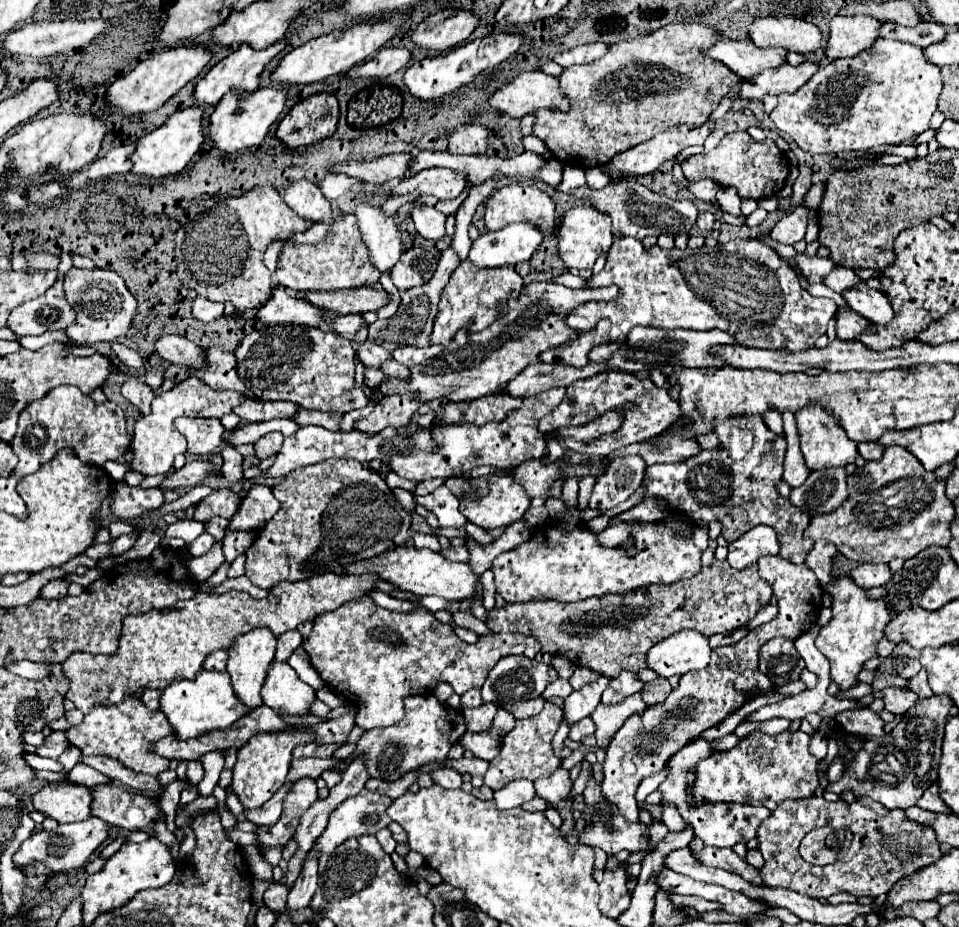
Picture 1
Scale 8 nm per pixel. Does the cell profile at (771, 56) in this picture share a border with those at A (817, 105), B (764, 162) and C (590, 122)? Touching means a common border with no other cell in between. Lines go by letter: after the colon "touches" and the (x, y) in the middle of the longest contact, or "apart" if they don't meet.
A: apart
B: apart
C: touches (720, 61)

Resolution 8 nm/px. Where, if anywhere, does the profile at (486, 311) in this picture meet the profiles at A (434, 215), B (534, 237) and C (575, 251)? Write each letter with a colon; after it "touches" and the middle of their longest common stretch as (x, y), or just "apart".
A: apart
B: touches (487, 268)
C: apart

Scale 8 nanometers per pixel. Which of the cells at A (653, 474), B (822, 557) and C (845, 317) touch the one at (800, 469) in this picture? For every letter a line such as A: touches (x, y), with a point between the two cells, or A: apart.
A: touches (784, 457)
B: apart
C: apart

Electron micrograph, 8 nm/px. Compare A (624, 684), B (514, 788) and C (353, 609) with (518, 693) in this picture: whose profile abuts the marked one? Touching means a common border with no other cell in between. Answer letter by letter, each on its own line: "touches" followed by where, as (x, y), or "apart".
A: apart
B: apart
C: touches (500, 660)

